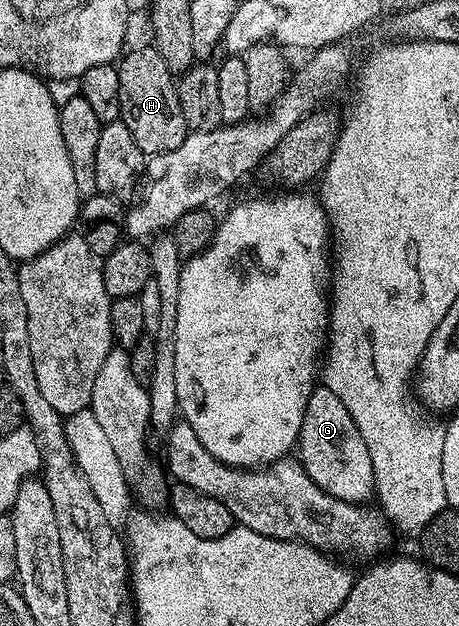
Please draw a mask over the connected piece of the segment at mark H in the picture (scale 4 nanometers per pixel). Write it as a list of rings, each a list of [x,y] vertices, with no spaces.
[[[147,44],[130,50],[128,49],[117,62],[121,80],[120,119],[125,128],[133,132],[133,140],[137,140],[137,148],[141,148],[143,155],[173,152],[173,148],[178,148],[181,140],[185,140],[189,133],[185,116],[181,116],[176,79],[154,45]]]

